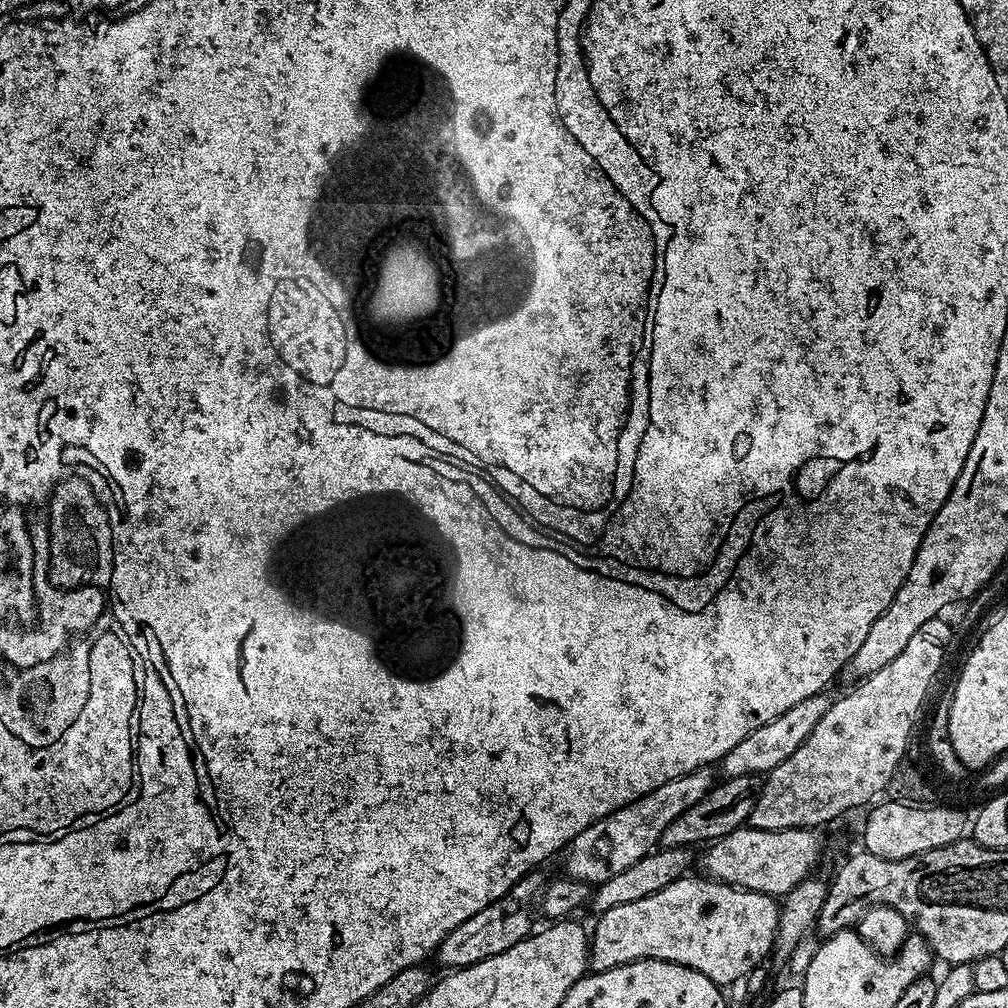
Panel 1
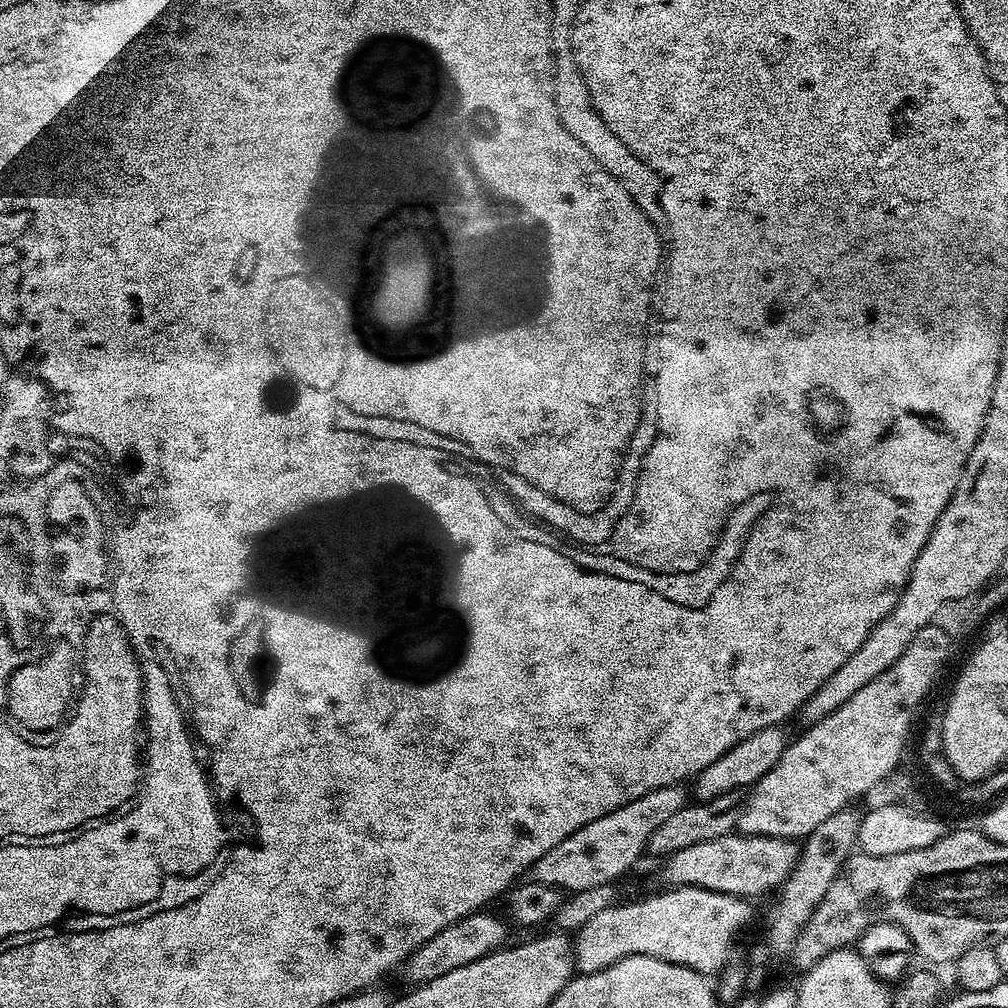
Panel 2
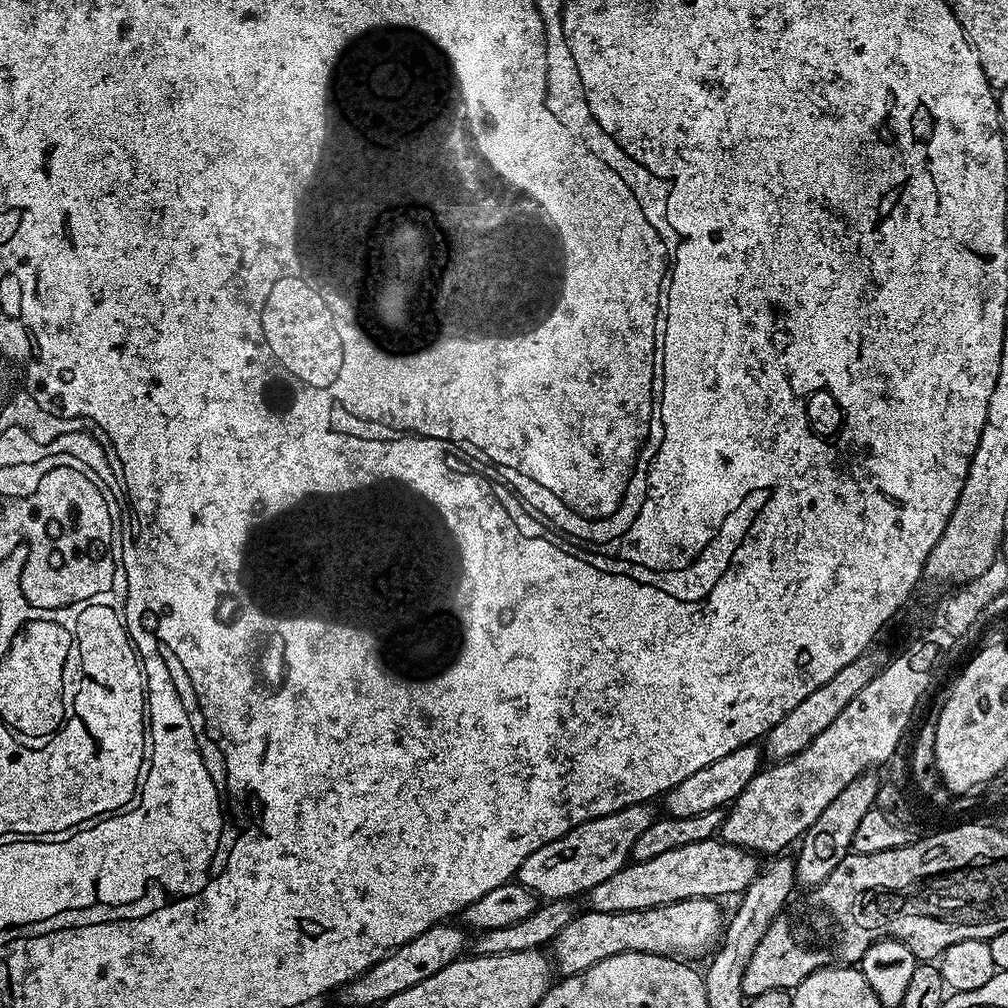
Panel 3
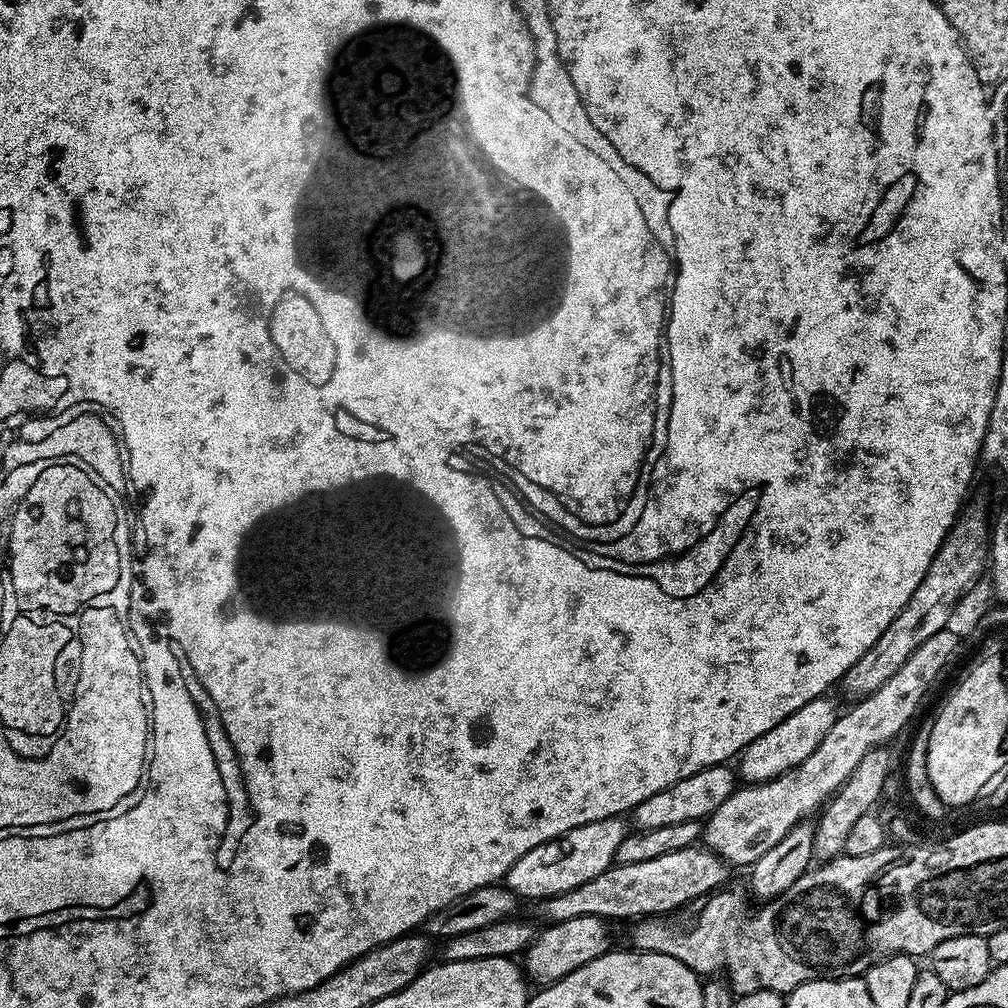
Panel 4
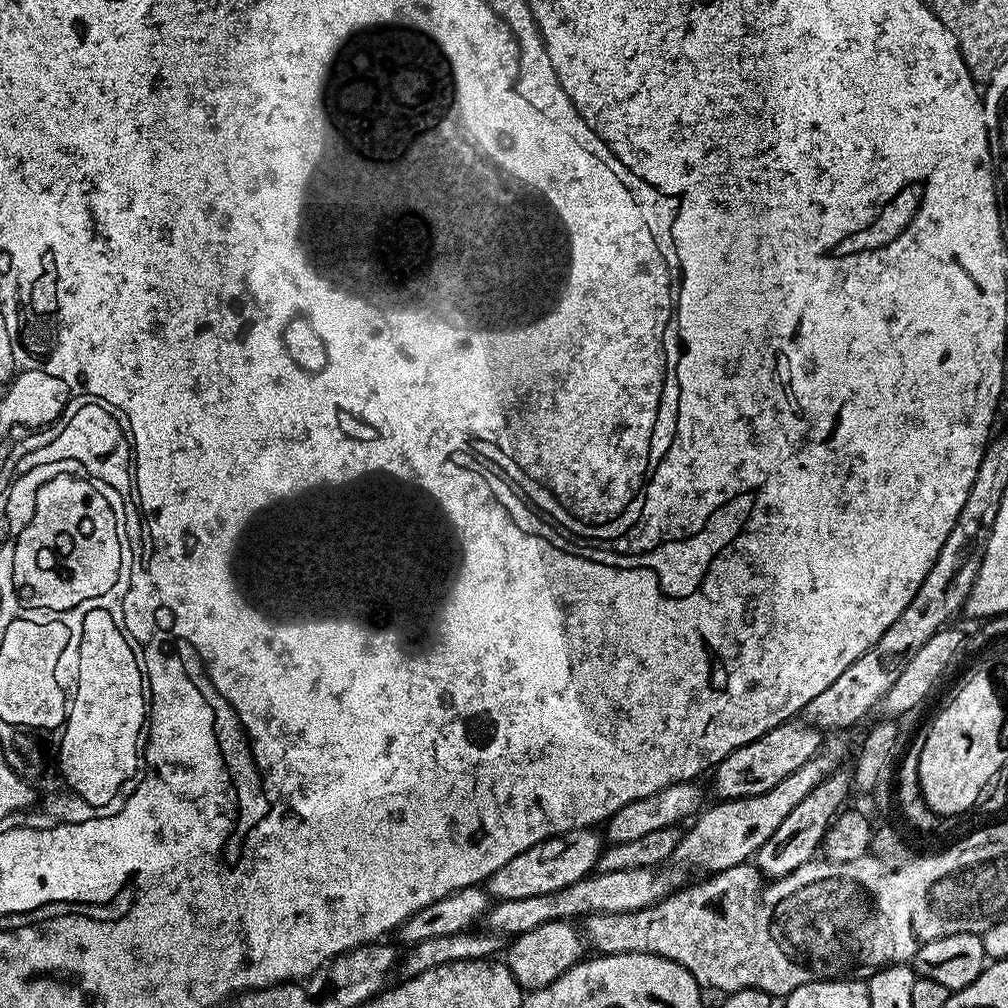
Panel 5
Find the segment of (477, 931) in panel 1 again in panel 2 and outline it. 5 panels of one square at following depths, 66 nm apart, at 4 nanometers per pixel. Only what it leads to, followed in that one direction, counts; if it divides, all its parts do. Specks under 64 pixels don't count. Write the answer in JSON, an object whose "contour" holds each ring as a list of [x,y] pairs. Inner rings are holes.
{"contour":[[[481,910],[446,926],[430,942],[422,942],[414,954],[404,959],[402,973],[409,980],[409,985],[419,986],[434,982],[434,978],[442,978],[442,974],[450,974],[450,970],[458,970],[462,966],[470,966],[470,962],[478,962],[478,958],[498,952],[509,943],[508,928],[503,915],[495,916],[492,910]]]}

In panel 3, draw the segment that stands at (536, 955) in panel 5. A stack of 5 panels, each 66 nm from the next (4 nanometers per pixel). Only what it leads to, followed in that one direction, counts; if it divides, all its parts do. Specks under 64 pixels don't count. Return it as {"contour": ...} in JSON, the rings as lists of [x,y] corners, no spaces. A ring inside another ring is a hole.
{"contour":[[[683,900],[637,912],[584,910],[552,939],[550,959],[561,977],[573,976],[614,954],[653,952],[673,958],[707,957],[719,945],[726,927],[716,900]]]}

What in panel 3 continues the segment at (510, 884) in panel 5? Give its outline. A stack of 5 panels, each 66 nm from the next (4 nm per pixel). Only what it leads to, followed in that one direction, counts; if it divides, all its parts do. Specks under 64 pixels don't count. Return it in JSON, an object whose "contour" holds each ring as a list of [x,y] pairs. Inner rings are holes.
{"contour":[[[651,803],[631,804],[617,812],[606,814],[602,818],[594,818],[590,822],[579,824],[578,827],[572,828],[566,835],[558,837],[554,842],[544,844],[538,850],[534,850],[534,854],[530,854],[526,862],[522,862],[522,866],[515,874],[515,879],[545,901],[583,897],[591,888],[598,886],[598,882],[606,882],[610,874],[618,874],[618,870],[629,863],[635,839],[638,838],[638,834],[642,834],[642,830],[646,830],[646,826],[650,826],[653,822],[652,807]]]}

